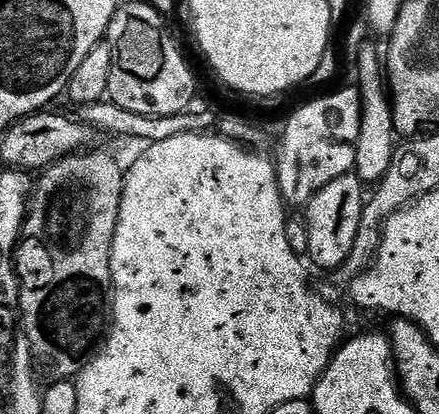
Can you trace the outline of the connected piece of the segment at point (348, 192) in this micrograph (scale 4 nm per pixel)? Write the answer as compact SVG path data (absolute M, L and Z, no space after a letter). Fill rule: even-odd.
M355 173L343 174L326 188L322 188L308 201L306 217L310 228L310 248L307 257L324 270L339 271L341 264L354 248L354 236L358 236L358 224L366 201L366 186ZM365 190L365 194L364 194Z

